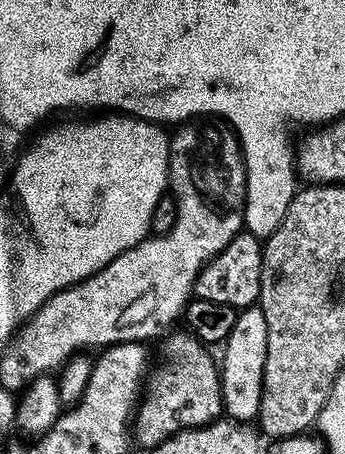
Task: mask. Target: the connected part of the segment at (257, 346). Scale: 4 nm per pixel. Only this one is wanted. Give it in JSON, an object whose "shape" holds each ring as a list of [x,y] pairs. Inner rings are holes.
{"shape":[[[258,305],[248,306],[237,314],[234,331],[224,342],[224,355],[220,357],[221,380],[220,387],[223,395],[223,405],[225,416],[229,420],[239,421],[240,424],[247,424],[257,420],[261,407],[261,383],[264,381],[265,361],[266,361],[266,317]]]}

